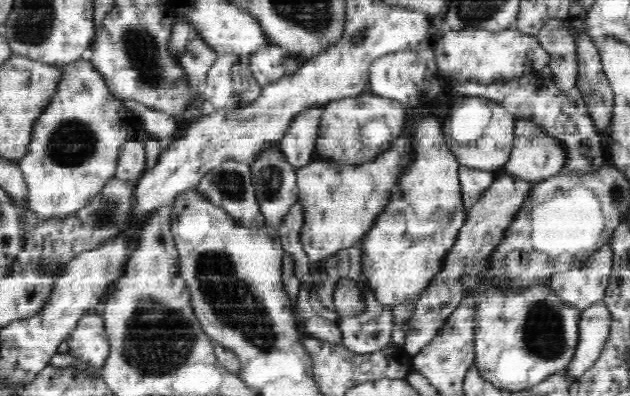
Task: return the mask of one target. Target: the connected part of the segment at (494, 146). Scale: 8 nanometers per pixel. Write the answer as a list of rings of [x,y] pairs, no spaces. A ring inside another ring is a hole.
[[[480,98],[480,102],[490,102],[492,118],[490,126],[482,132],[482,136],[468,144],[458,144],[444,132],[448,148],[455,153],[462,166],[476,170],[497,171],[510,158],[515,138],[516,119],[502,104],[488,98]]]

